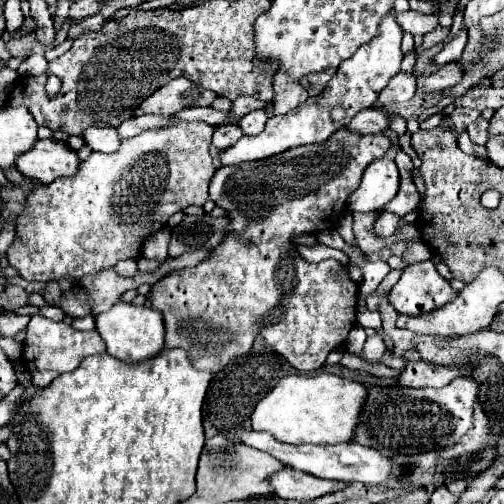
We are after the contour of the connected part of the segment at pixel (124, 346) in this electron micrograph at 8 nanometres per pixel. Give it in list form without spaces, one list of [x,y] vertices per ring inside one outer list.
[[[120,300],[110,310],[96,316],[96,330],[106,342],[108,354],[122,362],[140,362],[156,356],[164,348],[162,314],[148,306],[136,306],[132,302]]]

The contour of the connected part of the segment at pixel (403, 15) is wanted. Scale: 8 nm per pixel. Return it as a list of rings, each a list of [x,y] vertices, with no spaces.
[[[400,12],[396,14],[396,20],[398,24],[402,26],[402,30],[410,32],[410,34],[426,34],[426,32],[432,32],[436,26],[438,26],[438,18],[432,16],[432,14],[420,14],[420,12]]]

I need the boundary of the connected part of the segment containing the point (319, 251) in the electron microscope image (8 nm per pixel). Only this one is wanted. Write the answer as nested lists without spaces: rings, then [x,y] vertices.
[[[296,244],[298,254],[306,260],[306,262],[322,262],[326,258],[334,258],[340,264],[348,264],[348,256],[344,252],[338,250],[330,250],[324,244],[314,244],[314,246],[304,246],[304,244]]]

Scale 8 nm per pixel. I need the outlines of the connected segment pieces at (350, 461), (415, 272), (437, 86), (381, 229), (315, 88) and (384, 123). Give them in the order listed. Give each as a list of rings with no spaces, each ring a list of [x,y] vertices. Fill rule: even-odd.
[[[240,428],[240,440],[248,446],[254,446],[262,452],[268,452],[276,460],[280,460],[284,466],[290,466],[294,470],[308,472],[318,478],[330,478],[330,480],[340,480],[340,482],[364,482],[364,484],[380,484],[388,478],[390,472],[390,458],[380,456],[374,448],[366,448],[360,444],[334,444],[334,446],[314,446],[314,444],[300,444],[300,446],[290,446],[274,440],[266,432],[250,432]]]
[[[426,260],[402,272],[388,300],[400,314],[418,316],[444,306],[452,296],[456,296],[456,290],[452,290],[450,282],[436,272],[430,260]]]
[[[446,64],[446,66],[442,66],[438,72],[430,74],[430,76],[424,80],[422,92],[424,92],[424,94],[444,92],[444,90],[456,86],[458,82],[462,82],[462,76],[464,76],[464,70],[462,70],[460,64]]]
[[[382,212],[382,216],[380,216],[380,218],[376,220],[376,224],[374,224],[374,234],[380,236],[380,238],[392,236],[394,230],[396,230],[398,220],[400,220],[400,218],[394,216],[394,214],[390,214],[390,212]]]
[[[326,68],[326,70],[322,70],[322,72],[312,72],[312,74],[308,74],[308,76],[304,76],[300,82],[302,82],[302,86],[308,90],[308,94],[312,96],[312,94],[320,94],[322,90],[324,90],[324,86],[328,84],[328,80],[332,78],[336,74],[336,68]]]
[[[368,108],[364,112],[358,112],[354,120],[350,120],[350,124],[346,124],[344,128],[358,134],[380,134],[388,130],[388,116],[390,114],[384,110]]]

